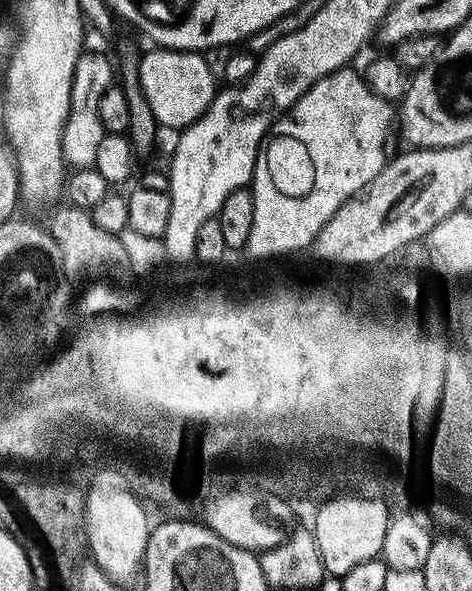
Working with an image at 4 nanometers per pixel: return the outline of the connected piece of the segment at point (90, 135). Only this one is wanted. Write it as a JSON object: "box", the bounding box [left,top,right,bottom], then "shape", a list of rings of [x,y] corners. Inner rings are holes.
{"box":[62,52,116,170],"shape":[[[83,52],[76,63],[76,71],[72,79],[72,95],[70,96],[70,110],[68,119],[64,123],[62,132],[62,160],[67,166],[72,165],[75,170],[89,169],[97,162],[100,143],[104,130],[100,123],[100,95],[108,91],[116,81],[116,65],[102,53]],[[91,81],[94,85],[89,85]],[[90,160],[90,161],[89,161]]]}

